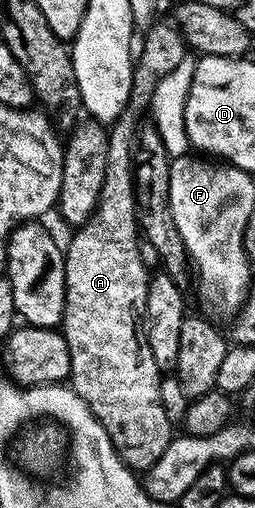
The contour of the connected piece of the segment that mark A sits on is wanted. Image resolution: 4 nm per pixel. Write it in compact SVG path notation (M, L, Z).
M155 22L142 36L143 45L138 45L134 61L132 92L123 112L109 128L105 182L99 201L94 214L65 248L65 310L61 325L69 346L70 387L105 426L117 454L132 470L154 466L173 439L173 421L165 414L165 406L161 406L161 373L141 327L149 271L139 253L141 229L135 215L137 125L144 119L143 112L145 116L151 107L157 82L189 56L183 33L174 23Z

